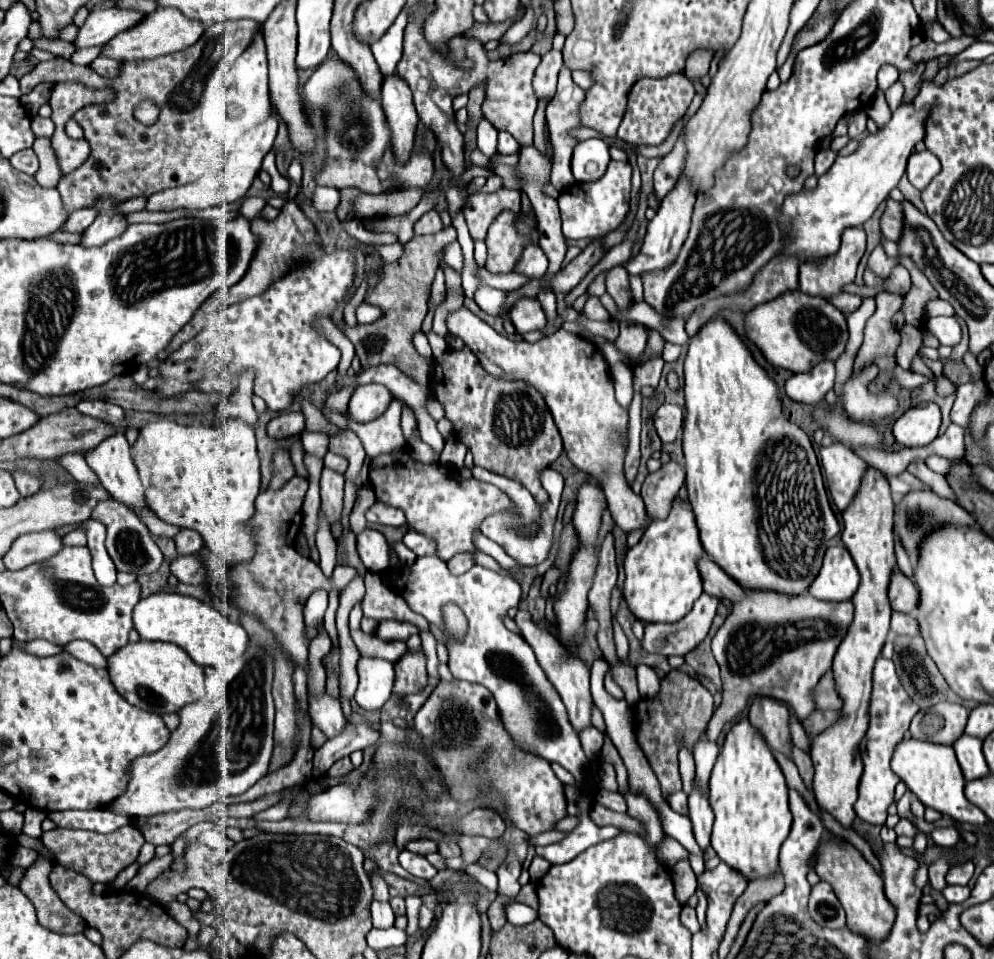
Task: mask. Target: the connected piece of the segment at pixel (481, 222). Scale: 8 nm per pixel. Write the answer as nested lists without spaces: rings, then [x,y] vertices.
[[[499,188],[493,194],[471,194],[467,198],[467,206],[463,208],[465,222],[469,226],[469,234],[473,240],[485,240],[489,226],[493,224],[495,216],[501,212],[519,212],[521,210],[521,192],[511,188]]]

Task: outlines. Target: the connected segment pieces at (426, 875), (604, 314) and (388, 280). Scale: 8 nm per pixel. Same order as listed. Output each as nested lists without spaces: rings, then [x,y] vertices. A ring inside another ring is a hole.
[[[401,852],[399,862],[401,862],[401,866],[403,866],[407,872],[411,872],[413,876],[423,878],[423,880],[431,880],[431,878],[437,874],[437,870],[435,870],[423,856],[413,854],[413,852]]]
[[[591,296],[591,300],[585,304],[585,314],[591,320],[599,320],[599,322],[609,322],[611,320],[609,312],[603,308],[603,304],[601,304],[601,300],[597,296]]]
[[[453,226],[445,228],[437,234],[431,234],[431,236],[415,236],[411,242],[405,244],[405,254],[401,260],[397,260],[393,264],[385,264],[381,282],[367,296],[369,304],[375,304],[383,310],[383,316],[377,322],[367,324],[367,326],[363,326],[363,324],[359,324],[355,328],[351,328],[347,324],[343,326],[343,334],[353,342],[355,352],[357,352],[361,364],[365,364],[365,368],[371,368],[377,364],[395,364],[411,380],[415,380],[423,386],[429,384],[431,360],[421,358],[417,354],[411,338],[417,330],[421,330],[423,318],[427,314],[427,290],[439,268],[437,252],[441,252],[443,246],[455,238],[457,238],[457,232],[453,230]]]

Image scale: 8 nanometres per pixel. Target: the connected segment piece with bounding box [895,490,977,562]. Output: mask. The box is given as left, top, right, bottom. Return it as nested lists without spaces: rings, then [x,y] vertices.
[[[909,492],[905,494],[897,504],[895,504],[895,532],[899,534],[909,558],[915,562],[917,554],[919,554],[919,542],[933,532],[935,528],[939,528],[941,524],[965,524],[965,526],[973,526],[977,524],[973,520],[973,516],[969,512],[965,512],[959,504],[945,500],[941,496],[937,496],[935,492]]]

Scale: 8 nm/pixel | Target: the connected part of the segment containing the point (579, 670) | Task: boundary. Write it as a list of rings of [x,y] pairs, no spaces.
[[[519,610],[515,614],[515,622],[517,626],[521,628],[521,634],[523,638],[529,642],[529,646],[533,648],[543,672],[547,674],[549,682],[555,686],[555,690],[559,692],[565,708],[567,708],[567,714],[569,714],[569,722],[571,726],[575,728],[575,732],[581,732],[585,728],[591,726],[591,710],[593,710],[593,700],[591,700],[591,692],[589,692],[589,670],[587,666],[573,654],[565,652],[565,648],[559,644],[559,640],[549,634],[547,630],[539,630],[537,624],[533,622],[531,614],[525,612],[525,610]]]

